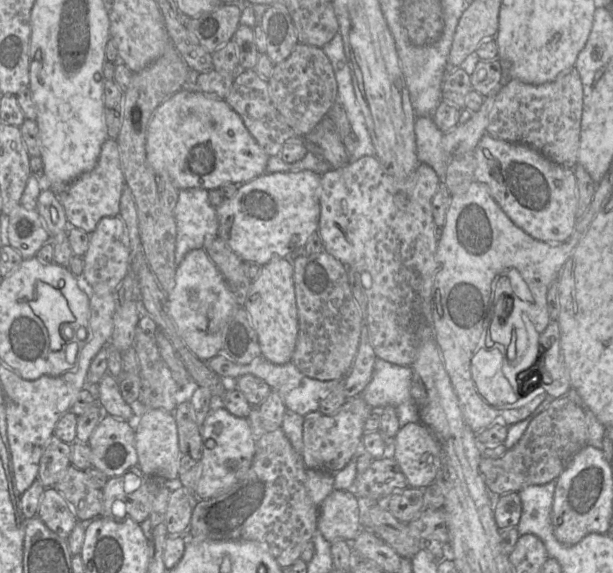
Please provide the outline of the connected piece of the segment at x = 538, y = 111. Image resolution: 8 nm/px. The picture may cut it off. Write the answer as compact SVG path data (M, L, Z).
M575 66L555 80L540 85L526 84L518 79L511 79L495 96L488 116L486 133L495 139L535 148L553 162L573 169L578 160L582 109L583 86Z

